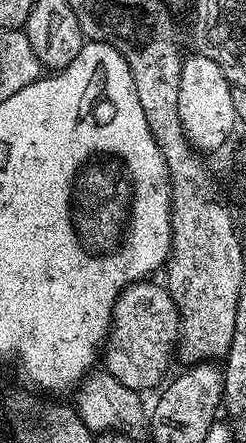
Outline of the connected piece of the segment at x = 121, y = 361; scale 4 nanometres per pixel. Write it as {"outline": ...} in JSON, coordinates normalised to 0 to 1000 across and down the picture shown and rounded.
{"outline":[[[622,630],[553,634],[492,659],[459,695],[459,729],[443,736],[443,756],[419,781],[419,831],[520,878],[634,880],[675,858],[671,840],[703,806],[711,815],[728,788],[728,702],[683,650],[630,637]]]}

